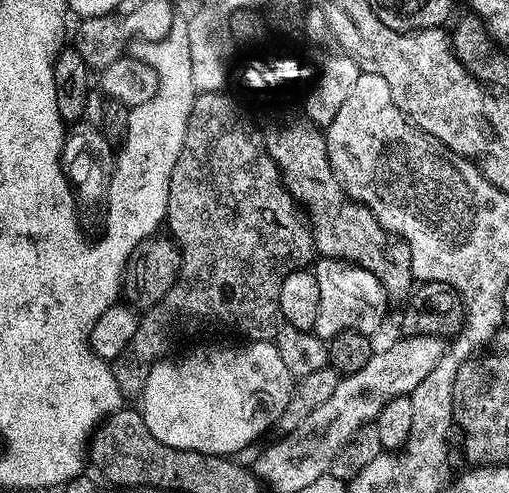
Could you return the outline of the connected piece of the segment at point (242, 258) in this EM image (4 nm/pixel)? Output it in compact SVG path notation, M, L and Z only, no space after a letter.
M224 91L202 92L193 99L183 150L179 150L175 170L171 170L165 211L168 231L181 250L181 275L165 297L138 319L131 342L112 361L113 382L122 397L140 397L151 366L168 353L165 351L172 346L177 332L181 336L193 336L214 328L217 332L238 332L241 335L238 337L249 340L276 341L283 323L279 310L283 278L314 259L312 231L281 180L281 171L271 158L262 129L256 128L252 118L225 95Z

